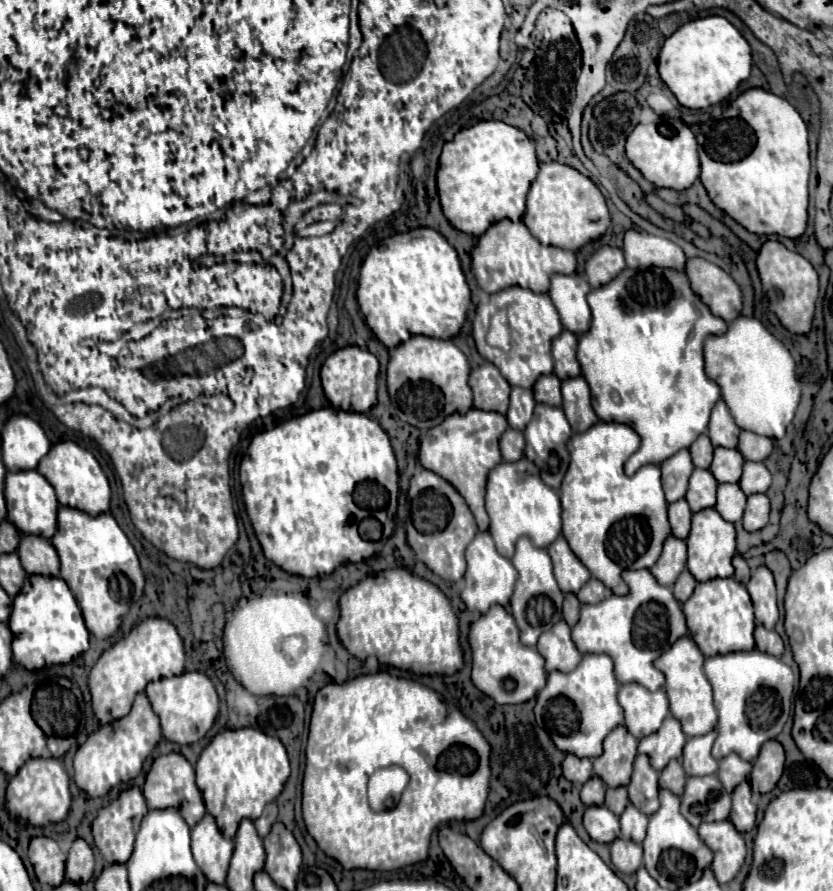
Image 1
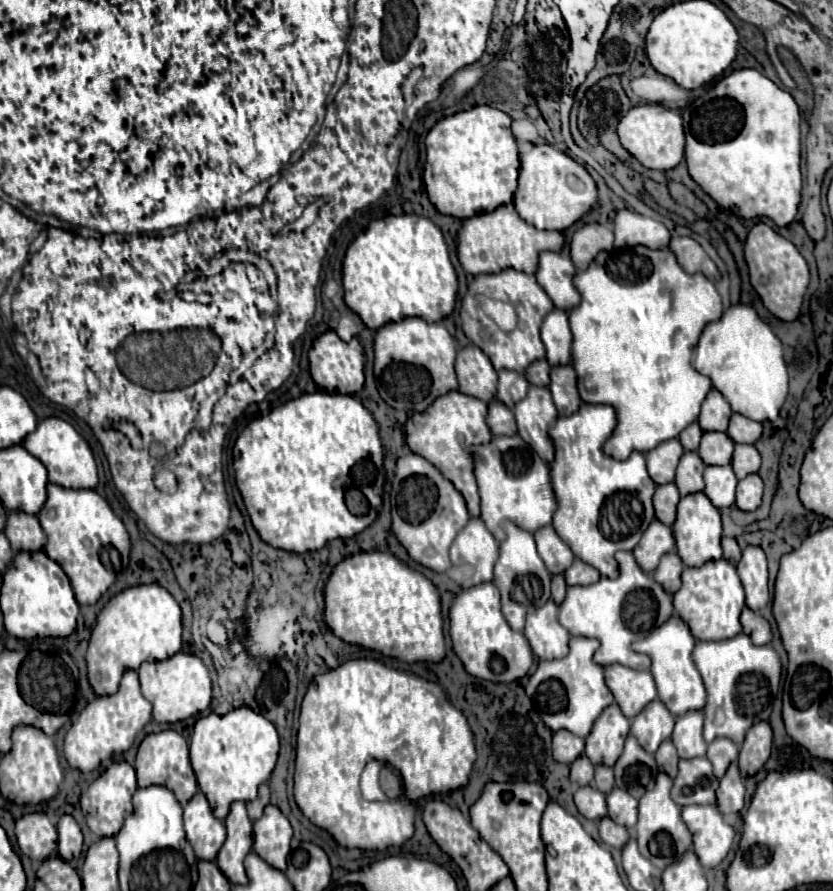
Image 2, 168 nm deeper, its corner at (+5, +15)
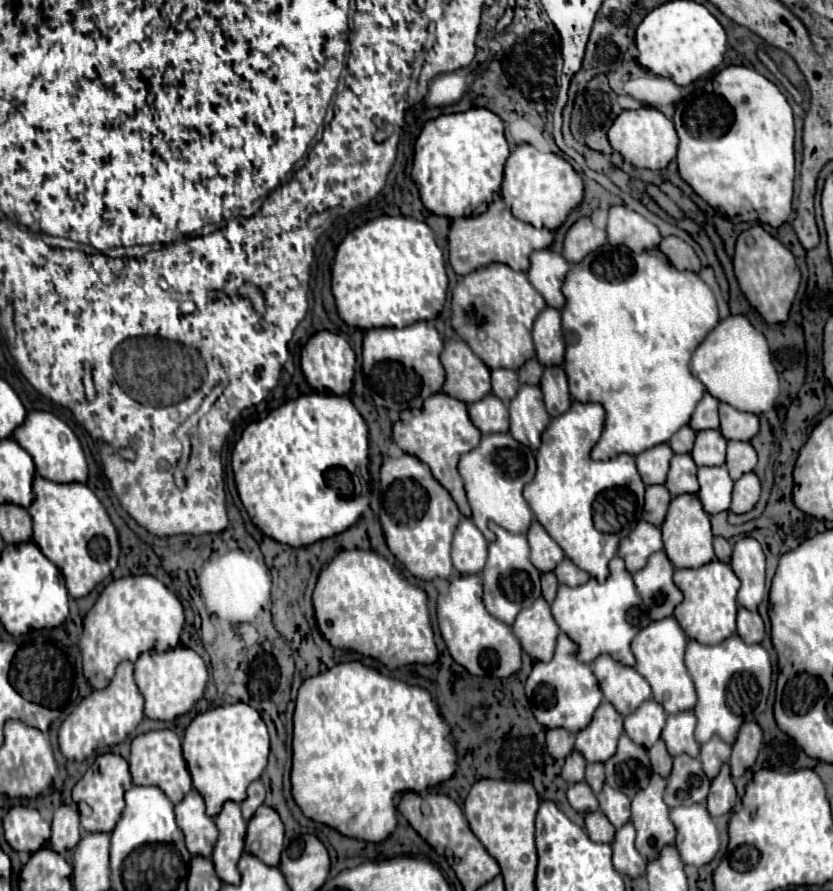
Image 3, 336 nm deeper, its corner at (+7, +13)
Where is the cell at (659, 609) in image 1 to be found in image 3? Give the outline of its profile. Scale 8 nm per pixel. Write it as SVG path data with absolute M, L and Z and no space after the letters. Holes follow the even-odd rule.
M621 557L611 559L609 579L605 583L589 579L589 583L579 587L559 585L557 597L551 603L551 611L559 629L579 645L577 659L581 659L587 665L591 665L599 655L611 655L613 661L633 667L635 657L629 649L629 643L641 629L645 629L651 623L647 613L649 609L637 593L633 577L625 569Z

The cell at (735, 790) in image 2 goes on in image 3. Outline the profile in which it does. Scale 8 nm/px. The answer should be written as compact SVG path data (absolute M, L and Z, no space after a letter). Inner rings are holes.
M725 763L721 767L721 773L717 775L717 779L713 779L713 783L711 783L711 791L707 797L707 811L713 817L725 815L733 809L735 801L737 801L737 791L735 791L735 785L731 781L729 765Z

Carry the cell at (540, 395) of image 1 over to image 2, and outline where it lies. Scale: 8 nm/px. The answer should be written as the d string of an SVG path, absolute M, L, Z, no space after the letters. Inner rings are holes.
M539 359L539 361L533 361L527 371L525 371L525 377L531 385L539 385L539 387L547 387L549 385L549 371L551 367L547 365L545 359Z

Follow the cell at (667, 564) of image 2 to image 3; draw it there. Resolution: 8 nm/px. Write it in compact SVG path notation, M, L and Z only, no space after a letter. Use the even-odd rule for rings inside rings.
M657 551L649 557L649 563L633 575L635 587L641 591L641 599L645 599L653 621L673 615L673 609L683 599L681 591L673 583L673 571L675 567L667 559L665 551Z

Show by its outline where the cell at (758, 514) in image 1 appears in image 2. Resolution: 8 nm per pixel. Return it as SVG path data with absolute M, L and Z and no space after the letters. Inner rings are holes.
M747 475L737 485L737 501L735 505L741 511L755 511L763 497L763 481L759 475Z

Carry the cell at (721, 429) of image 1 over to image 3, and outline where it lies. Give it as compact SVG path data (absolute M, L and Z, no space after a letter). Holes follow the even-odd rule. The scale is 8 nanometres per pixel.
M709 393L703 395L701 403L697 405L697 409L693 413L689 427L693 427L695 431L719 427L719 401L713 395L709 395Z

